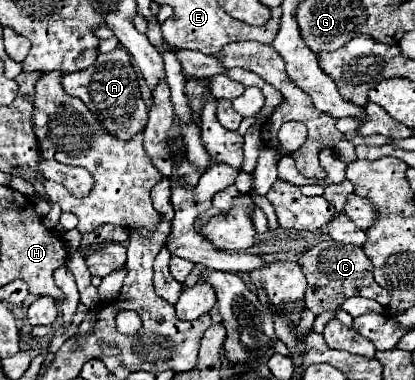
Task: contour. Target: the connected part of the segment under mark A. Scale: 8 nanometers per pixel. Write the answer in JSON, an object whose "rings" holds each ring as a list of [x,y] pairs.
{"rings":[[[119,47],[111,53],[97,55],[97,61],[91,67],[87,67],[85,71],[79,71],[79,73],[63,75],[61,83],[69,95],[79,97],[87,105],[87,109],[97,117],[97,121],[101,123],[105,133],[109,133],[121,141],[129,141],[145,129],[149,111],[141,99],[137,75],[133,71],[133,65],[131,65],[125,49]]]}

